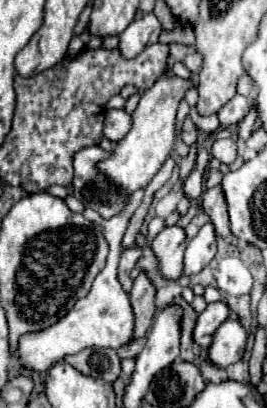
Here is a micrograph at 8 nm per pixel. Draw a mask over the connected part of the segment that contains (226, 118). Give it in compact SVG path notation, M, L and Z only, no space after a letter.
M235 95L225 107L221 107L221 111L217 113L219 115L219 121L225 129L237 125L243 121L243 117L249 113L251 109L251 99L243 97L243 95Z

